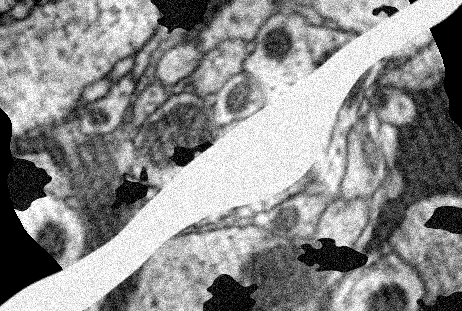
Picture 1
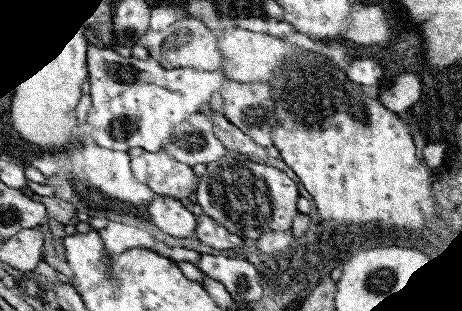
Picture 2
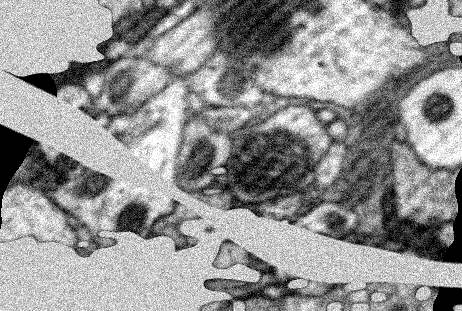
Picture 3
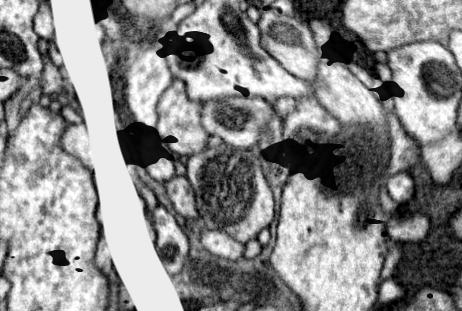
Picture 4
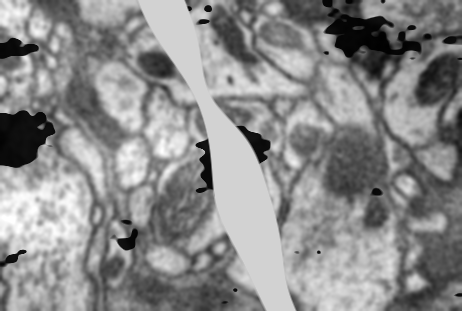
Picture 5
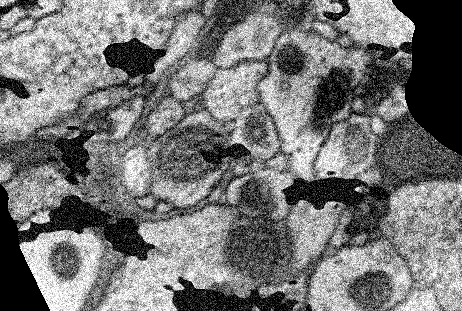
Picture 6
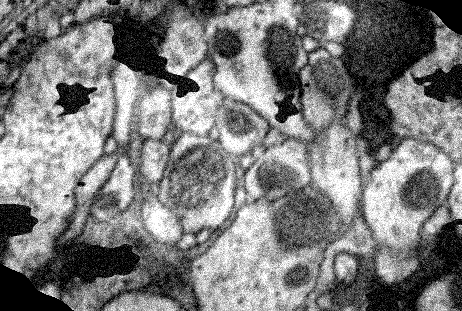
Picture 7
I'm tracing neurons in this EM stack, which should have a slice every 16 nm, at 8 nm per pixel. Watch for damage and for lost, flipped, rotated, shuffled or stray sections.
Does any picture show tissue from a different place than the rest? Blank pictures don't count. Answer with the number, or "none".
none

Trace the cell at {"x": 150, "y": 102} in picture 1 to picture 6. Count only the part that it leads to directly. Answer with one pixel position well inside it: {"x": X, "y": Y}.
{"x": 166, "y": 114}

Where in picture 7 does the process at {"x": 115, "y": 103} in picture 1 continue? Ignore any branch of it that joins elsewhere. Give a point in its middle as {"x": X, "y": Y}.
{"x": 117, "y": 194}

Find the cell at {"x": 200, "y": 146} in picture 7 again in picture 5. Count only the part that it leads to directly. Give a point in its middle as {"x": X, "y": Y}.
{"x": 190, "y": 207}

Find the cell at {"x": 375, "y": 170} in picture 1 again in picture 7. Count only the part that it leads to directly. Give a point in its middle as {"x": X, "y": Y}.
{"x": 326, "y": 88}

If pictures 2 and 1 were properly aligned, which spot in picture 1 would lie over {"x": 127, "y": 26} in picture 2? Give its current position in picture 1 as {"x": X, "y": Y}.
{"x": 389, "y": 100}

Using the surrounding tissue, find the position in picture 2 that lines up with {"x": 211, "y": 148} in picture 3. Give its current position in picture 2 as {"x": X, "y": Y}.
{"x": 207, "y": 143}

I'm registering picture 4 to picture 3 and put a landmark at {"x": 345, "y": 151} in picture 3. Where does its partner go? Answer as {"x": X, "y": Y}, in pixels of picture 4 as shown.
{"x": 233, "y": 258}

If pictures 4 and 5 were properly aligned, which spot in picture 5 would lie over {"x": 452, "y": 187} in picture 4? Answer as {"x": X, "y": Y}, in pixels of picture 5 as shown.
{"x": 458, "y": 184}

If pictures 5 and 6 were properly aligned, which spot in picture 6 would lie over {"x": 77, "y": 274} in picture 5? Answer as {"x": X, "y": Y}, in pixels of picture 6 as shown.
{"x": 77, "y": 90}

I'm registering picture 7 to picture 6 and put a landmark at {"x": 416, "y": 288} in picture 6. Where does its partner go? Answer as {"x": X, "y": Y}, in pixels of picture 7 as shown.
{"x": 459, "y": 163}

